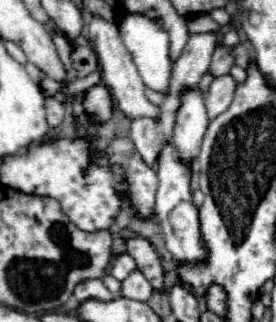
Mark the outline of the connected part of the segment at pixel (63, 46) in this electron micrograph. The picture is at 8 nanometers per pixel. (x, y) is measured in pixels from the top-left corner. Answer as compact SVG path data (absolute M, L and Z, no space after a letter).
M61 32L53 34L53 42L55 42L55 46L57 46L57 52L59 52L61 62L65 64L65 68L67 68L67 72L69 72L69 70L71 70L71 60L69 60L69 52L71 52L71 48L69 48L69 42L61 36Z

